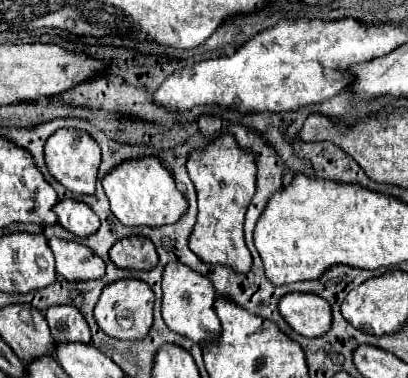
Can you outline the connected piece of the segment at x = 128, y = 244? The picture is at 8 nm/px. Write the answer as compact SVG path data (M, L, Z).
M145 236L121 238L109 250L109 256L115 266L129 268L129 270L151 270L157 264L155 246Z

